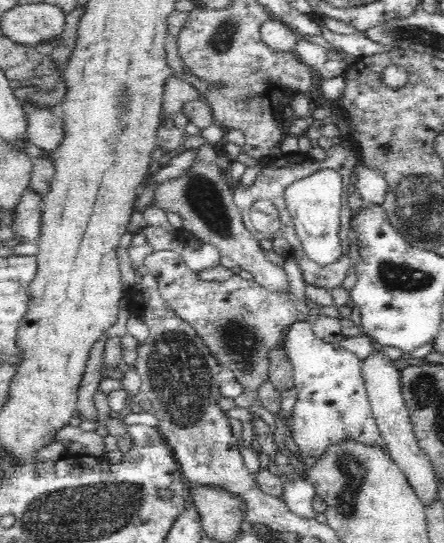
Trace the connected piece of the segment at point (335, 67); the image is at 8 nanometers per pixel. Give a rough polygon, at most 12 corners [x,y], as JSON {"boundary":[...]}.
{"boundary":[[300,38],[293,54],[321,83],[349,67],[335,51]]}

